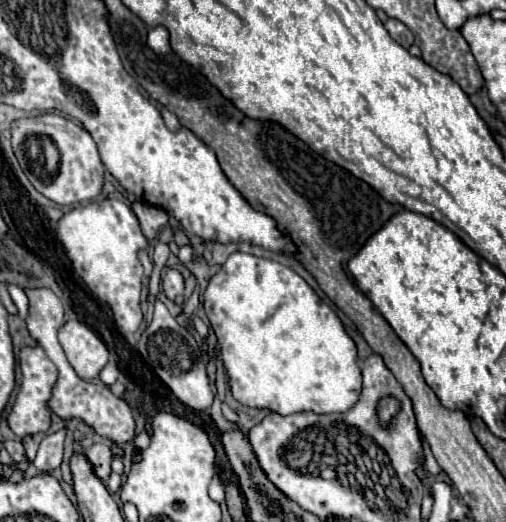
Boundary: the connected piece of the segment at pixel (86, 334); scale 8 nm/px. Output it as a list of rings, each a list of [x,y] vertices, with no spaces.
[[[67,321],[59,329],[59,343],[81,379],[93,381],[99,377],[99,371],[107,365],[107,347],[105,343],[81,321]]]

